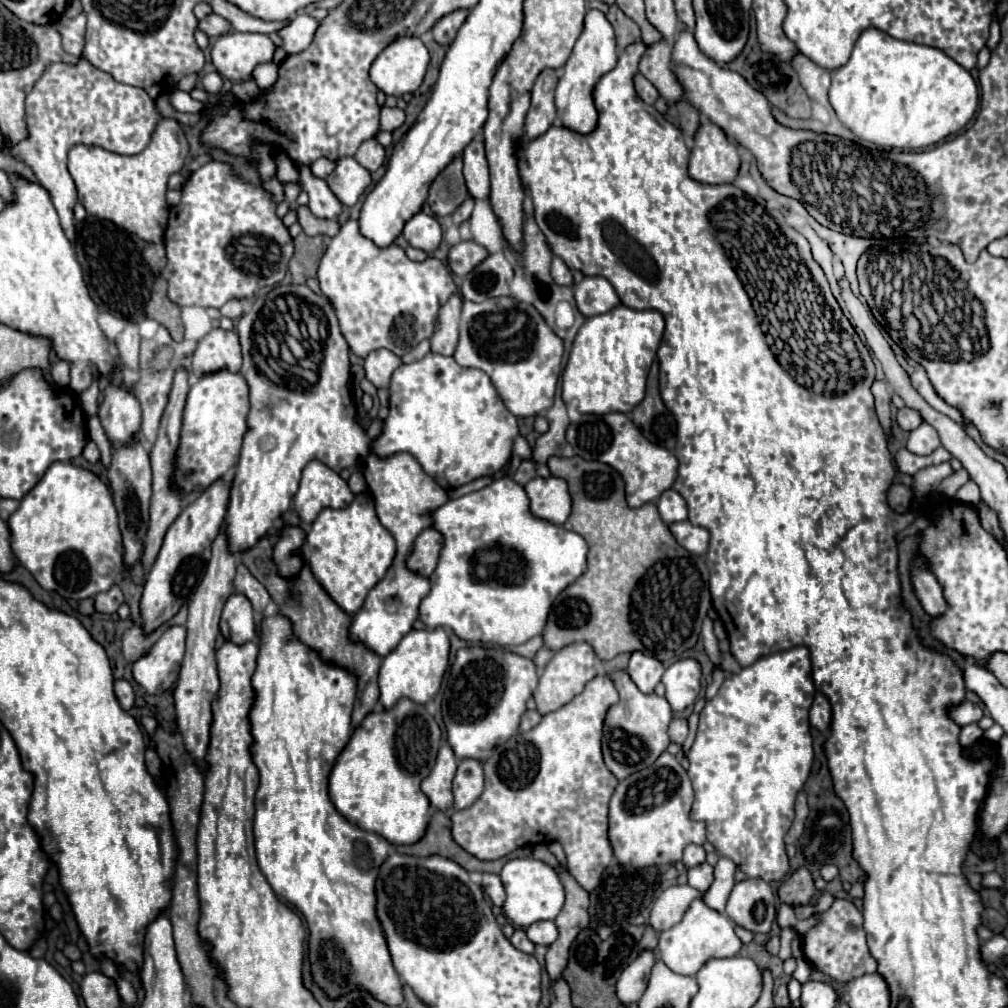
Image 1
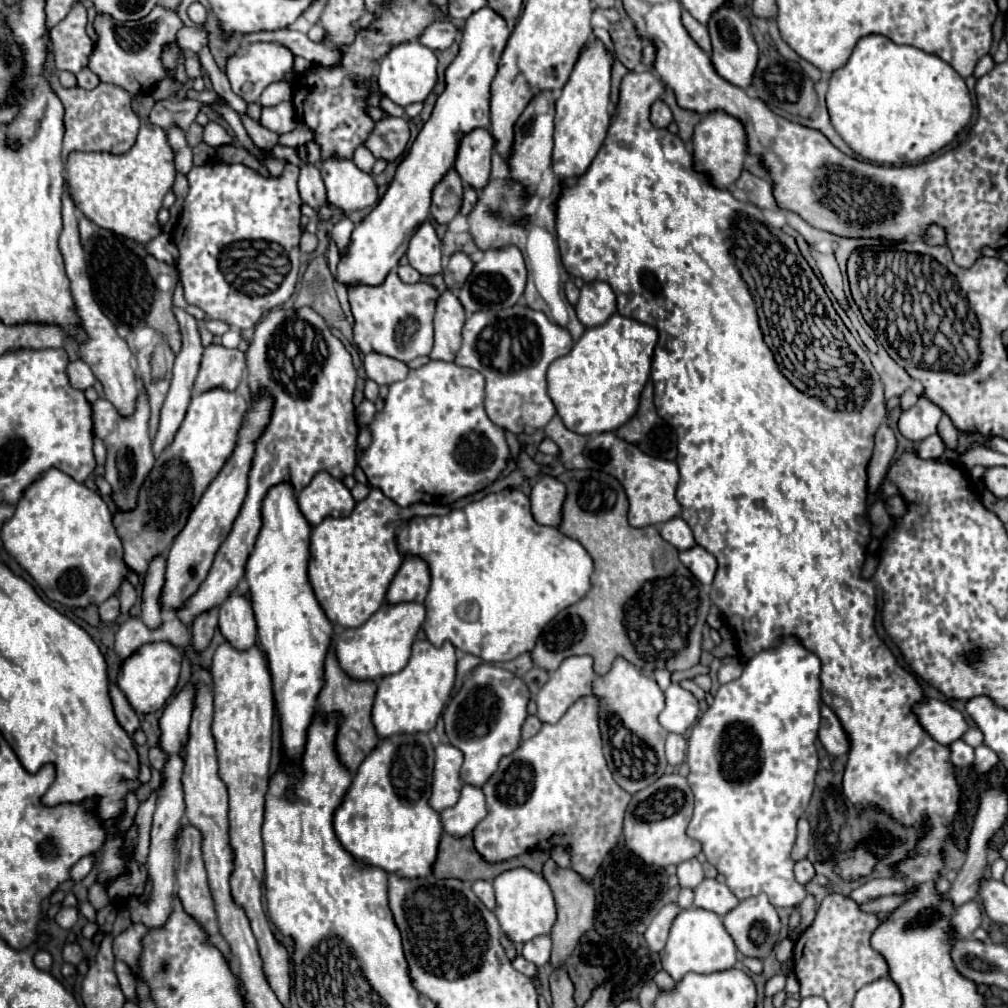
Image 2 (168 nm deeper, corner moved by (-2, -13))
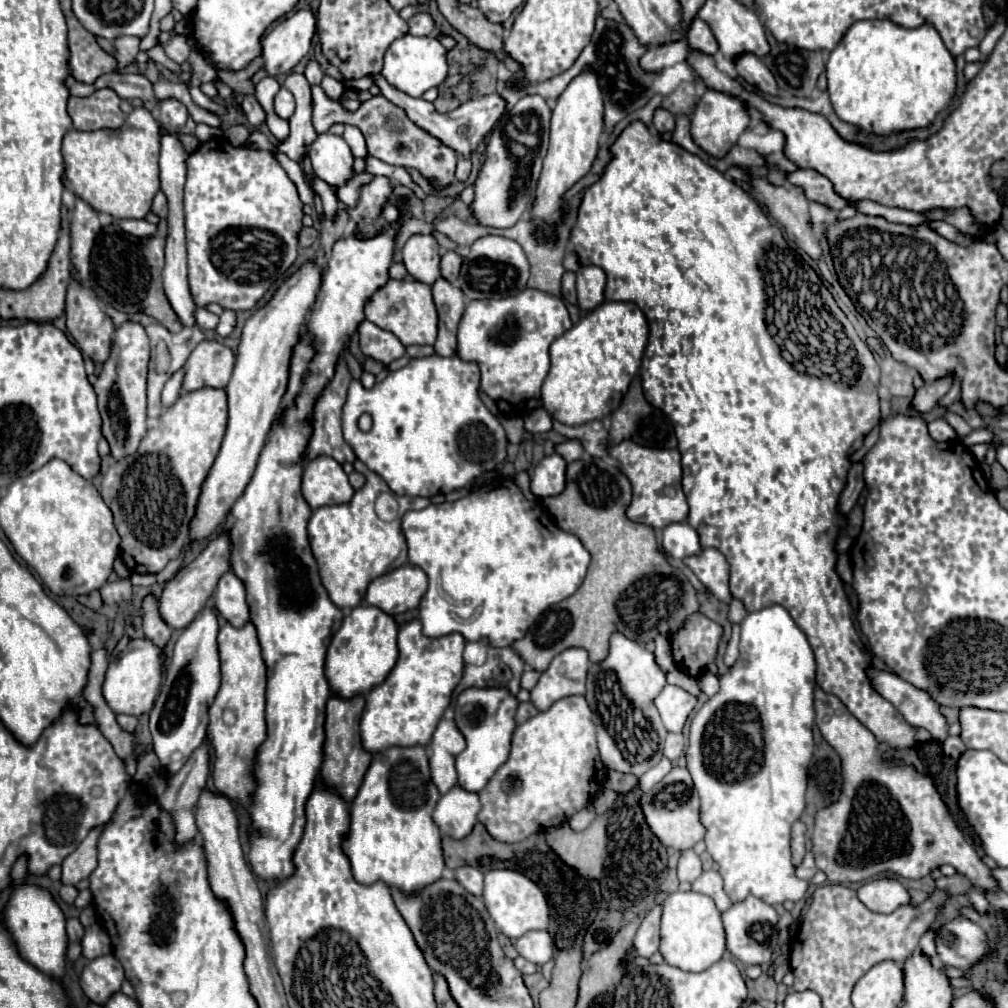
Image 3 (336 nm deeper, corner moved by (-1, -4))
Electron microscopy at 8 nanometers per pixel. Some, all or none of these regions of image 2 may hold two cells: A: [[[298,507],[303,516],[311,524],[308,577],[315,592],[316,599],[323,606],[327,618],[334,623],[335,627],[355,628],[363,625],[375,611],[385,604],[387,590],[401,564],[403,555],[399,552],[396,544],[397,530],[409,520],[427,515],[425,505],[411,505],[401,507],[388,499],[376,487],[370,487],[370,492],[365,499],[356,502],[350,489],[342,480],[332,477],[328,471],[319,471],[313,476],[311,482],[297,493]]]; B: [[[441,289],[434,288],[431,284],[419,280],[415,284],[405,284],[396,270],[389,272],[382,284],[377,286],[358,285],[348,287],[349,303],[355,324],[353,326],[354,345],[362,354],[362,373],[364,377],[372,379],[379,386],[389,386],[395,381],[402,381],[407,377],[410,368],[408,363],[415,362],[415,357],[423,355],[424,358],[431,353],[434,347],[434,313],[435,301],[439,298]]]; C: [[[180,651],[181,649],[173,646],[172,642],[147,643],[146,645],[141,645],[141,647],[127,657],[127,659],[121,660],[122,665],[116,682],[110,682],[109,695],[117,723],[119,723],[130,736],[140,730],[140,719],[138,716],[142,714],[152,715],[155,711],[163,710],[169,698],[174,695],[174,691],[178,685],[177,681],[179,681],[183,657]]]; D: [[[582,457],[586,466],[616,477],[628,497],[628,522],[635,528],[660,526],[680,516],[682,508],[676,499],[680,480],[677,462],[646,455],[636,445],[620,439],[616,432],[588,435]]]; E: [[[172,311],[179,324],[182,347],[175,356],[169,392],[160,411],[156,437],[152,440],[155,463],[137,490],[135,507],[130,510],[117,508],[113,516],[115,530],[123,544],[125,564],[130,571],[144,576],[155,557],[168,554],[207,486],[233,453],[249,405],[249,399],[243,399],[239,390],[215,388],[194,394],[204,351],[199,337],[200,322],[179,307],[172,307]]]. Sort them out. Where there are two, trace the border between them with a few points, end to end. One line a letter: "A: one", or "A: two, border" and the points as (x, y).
A: two, border (356, 502), (349, 514), (337, 517), (326, 516), (312, 527)
B: two, border (362, 355), (375, 350), (379, 353), (398, 358), (407, 364)
C: two, border (116, 682), (128, 704), (138, 715)
D: one
E: two, border (194, 394), (190, 398), (186, 412), (174, 433), (172, 441), (156, 456)

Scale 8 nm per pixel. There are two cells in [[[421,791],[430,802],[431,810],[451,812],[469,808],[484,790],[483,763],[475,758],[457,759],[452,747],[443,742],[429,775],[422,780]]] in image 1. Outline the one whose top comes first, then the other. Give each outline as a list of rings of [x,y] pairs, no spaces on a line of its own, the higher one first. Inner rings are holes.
[[[443,742],[436,762],[429,775],[422,780],[420,788],[430,802],[431,810],[451,812],[454,805],[452,780],[457,770],[458,759],[452,747]]]
[[[475,758],[458,759],[455,777],[452,780],[454,805],[452,811],[469,808],[484,790],[483,763]]]

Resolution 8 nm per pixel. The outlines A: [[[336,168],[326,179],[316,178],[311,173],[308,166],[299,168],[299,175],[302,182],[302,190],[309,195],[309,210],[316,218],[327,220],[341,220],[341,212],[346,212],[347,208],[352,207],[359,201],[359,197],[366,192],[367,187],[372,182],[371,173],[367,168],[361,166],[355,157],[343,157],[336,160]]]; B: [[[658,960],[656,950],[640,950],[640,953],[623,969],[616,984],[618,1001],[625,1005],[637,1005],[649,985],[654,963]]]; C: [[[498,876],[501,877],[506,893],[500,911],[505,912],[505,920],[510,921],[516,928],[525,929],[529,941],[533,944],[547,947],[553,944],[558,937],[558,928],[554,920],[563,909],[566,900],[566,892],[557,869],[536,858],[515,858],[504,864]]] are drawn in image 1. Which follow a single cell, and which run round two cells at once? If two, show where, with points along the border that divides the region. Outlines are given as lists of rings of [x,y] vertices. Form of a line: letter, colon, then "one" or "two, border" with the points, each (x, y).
A: two, border (326, 179), (325, 181), (330, 191), (346, 208)
B: one
C: two, border (553, 921), (550, 919), (537, 920), (525, 929)

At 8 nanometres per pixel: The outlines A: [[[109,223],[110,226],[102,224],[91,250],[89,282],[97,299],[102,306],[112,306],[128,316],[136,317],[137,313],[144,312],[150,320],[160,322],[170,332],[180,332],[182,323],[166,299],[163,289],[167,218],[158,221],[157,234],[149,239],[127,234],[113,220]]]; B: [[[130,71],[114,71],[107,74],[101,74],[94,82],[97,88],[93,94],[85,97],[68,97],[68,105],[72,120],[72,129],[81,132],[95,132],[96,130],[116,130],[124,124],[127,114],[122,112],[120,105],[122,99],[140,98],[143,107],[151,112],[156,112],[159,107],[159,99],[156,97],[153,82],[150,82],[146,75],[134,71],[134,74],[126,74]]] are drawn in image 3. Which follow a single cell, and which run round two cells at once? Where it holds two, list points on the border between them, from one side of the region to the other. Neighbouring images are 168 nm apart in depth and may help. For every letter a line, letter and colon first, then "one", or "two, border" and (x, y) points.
A: one
B: two, border (97, 89), (109, 86), (122, 98)

